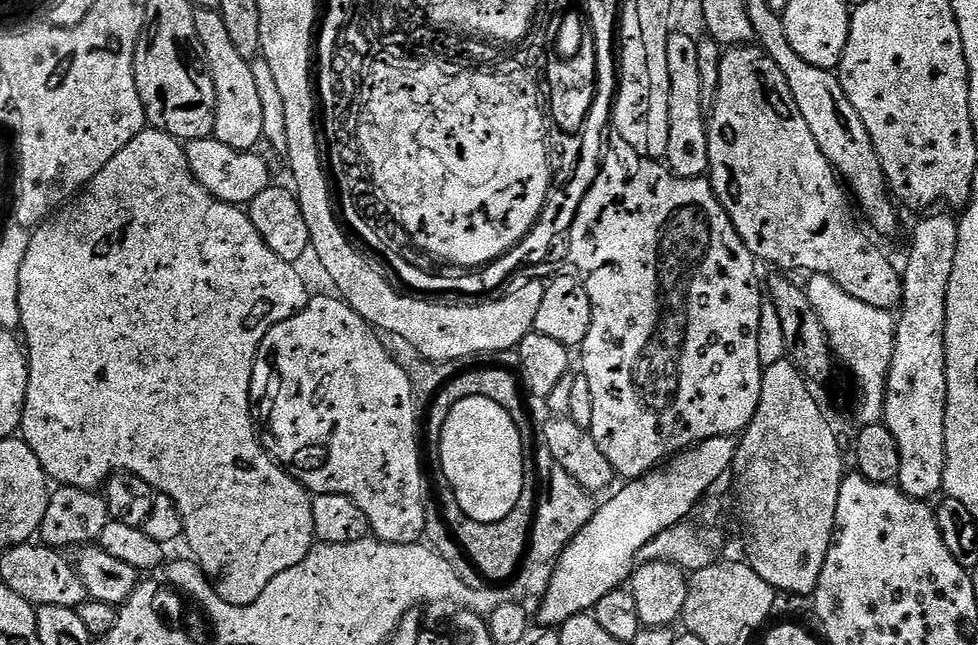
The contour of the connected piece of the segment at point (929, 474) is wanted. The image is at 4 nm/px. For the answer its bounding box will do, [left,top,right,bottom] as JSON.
[882,211,958,501]

